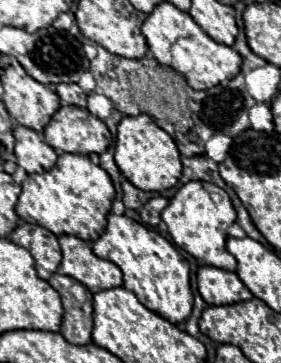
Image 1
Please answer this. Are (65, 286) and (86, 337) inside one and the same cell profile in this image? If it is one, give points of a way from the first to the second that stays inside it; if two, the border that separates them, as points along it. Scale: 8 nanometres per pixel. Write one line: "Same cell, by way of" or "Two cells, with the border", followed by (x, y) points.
Same cell, by way of (72, 312)

